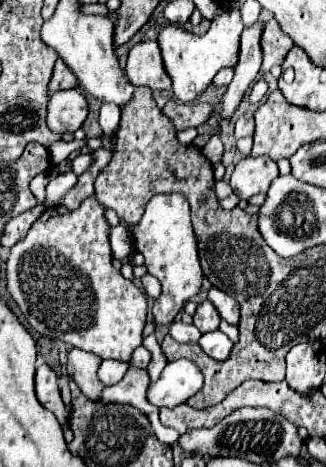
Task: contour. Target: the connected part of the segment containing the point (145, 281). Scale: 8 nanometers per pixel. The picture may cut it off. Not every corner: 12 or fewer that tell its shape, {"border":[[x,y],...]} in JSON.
{"border":[[146,273],[142,285],[148,297],[160,295],[160,281]]}

